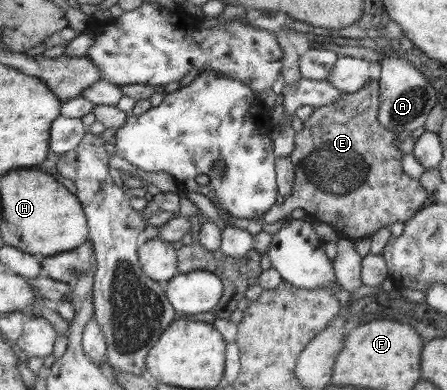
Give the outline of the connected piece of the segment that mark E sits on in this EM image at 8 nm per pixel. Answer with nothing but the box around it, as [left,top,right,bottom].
[262,79,429,240]

